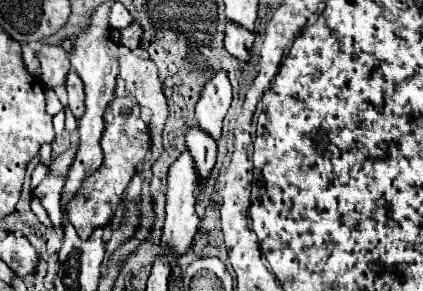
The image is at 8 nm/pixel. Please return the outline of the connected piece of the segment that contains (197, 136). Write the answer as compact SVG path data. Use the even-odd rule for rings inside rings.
M192 125L186 131L186 147L194 157L200 179L206 179L216 163L216 141L210 137L210 133L198 125Z

